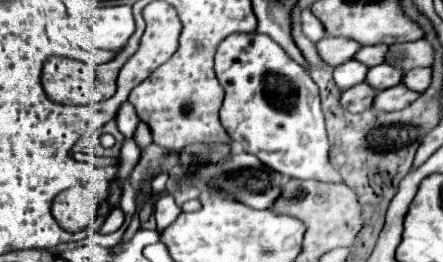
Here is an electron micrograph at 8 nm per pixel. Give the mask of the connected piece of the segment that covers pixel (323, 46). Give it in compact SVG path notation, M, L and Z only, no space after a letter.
M325 37L317 43L317 49L325 63L329 63L331 67L337 67L353 59L355 53L361 49L361 43L347 37Z

